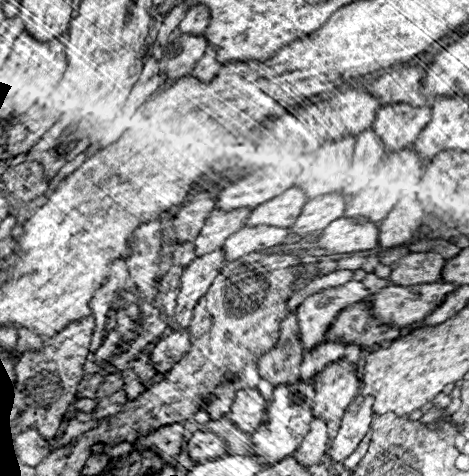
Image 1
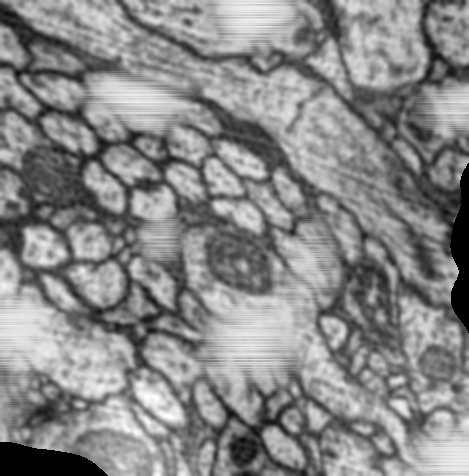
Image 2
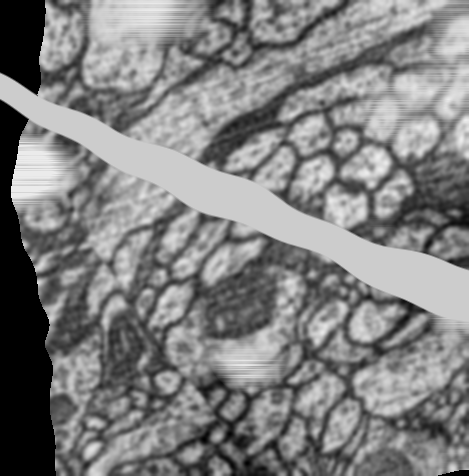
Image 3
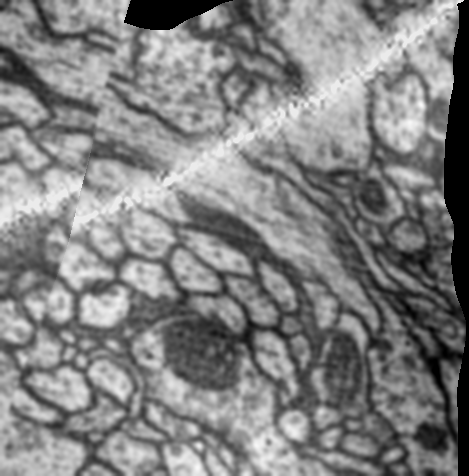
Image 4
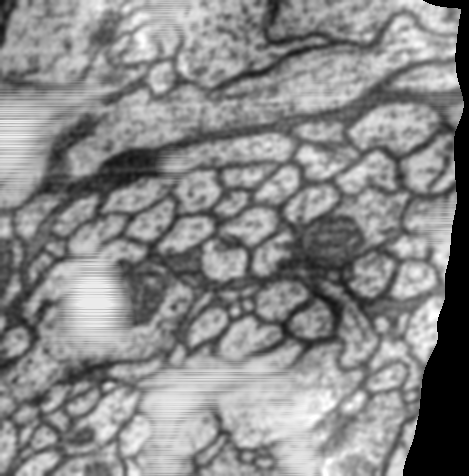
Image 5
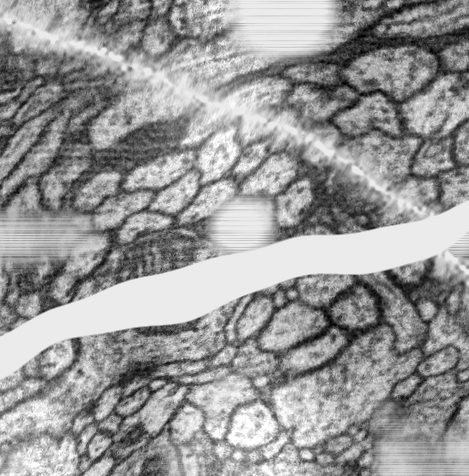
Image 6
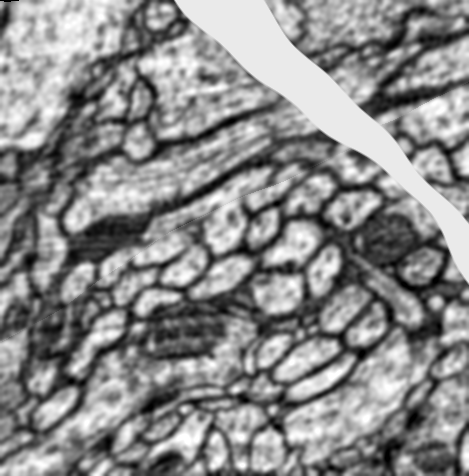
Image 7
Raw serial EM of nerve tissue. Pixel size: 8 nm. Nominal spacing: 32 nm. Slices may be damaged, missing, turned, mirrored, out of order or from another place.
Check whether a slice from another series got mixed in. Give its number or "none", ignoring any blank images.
none

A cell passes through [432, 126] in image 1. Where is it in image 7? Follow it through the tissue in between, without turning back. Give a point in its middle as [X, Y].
[431, 165]

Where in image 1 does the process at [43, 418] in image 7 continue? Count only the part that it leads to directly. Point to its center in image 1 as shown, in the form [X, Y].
[173, 347]

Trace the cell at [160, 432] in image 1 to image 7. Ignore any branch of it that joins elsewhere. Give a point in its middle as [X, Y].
[96, 455]

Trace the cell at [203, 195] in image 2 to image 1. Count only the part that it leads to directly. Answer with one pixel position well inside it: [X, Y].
[319, 213]

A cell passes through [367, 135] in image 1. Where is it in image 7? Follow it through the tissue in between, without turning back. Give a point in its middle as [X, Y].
[317, 190]

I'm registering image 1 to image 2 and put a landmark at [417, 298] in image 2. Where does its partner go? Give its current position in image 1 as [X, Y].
[71, 324]

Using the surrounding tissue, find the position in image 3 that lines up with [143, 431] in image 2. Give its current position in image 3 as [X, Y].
[356, 454]

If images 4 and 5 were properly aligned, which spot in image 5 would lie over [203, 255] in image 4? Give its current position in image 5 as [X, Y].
[151, 199]

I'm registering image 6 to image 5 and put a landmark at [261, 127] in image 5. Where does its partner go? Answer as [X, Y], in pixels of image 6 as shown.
[258, 72]

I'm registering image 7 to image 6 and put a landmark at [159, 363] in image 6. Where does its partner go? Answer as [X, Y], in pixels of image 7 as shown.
[183, 386]

